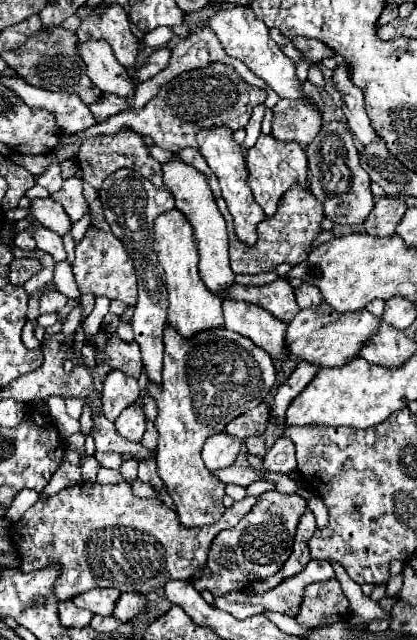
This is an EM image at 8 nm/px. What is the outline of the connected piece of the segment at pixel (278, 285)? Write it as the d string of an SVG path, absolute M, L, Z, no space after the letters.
M279 277L273 283L261 285L261 287L243 287L243 285L233 283L221 297L227 297L227 299L233 297L239 301L255 303L283 323L289 323L299 313L299 305L295 301L293 287L289 285L289 281L285 277Z

